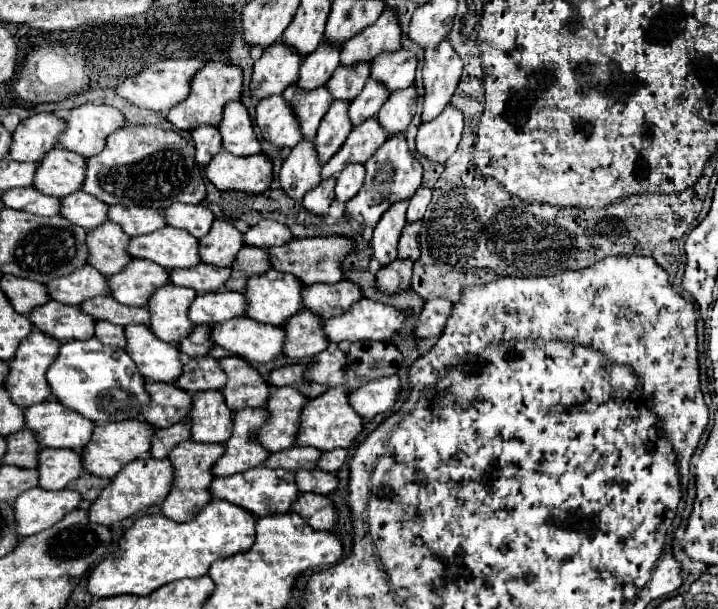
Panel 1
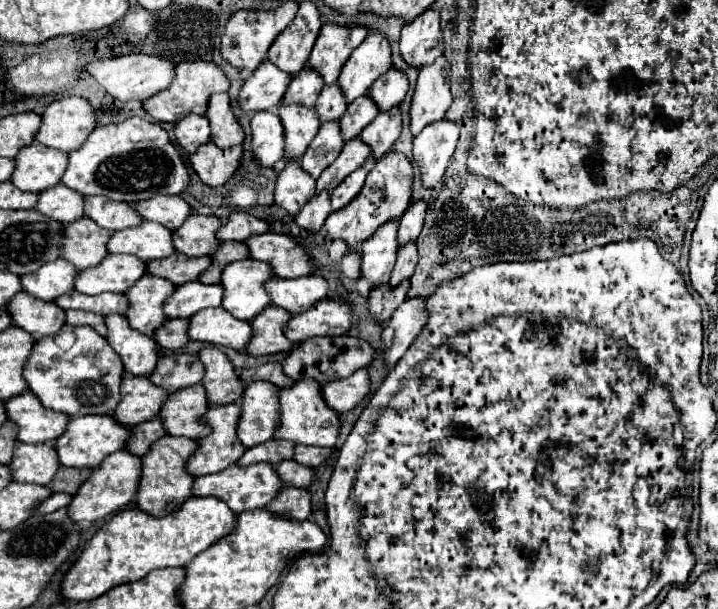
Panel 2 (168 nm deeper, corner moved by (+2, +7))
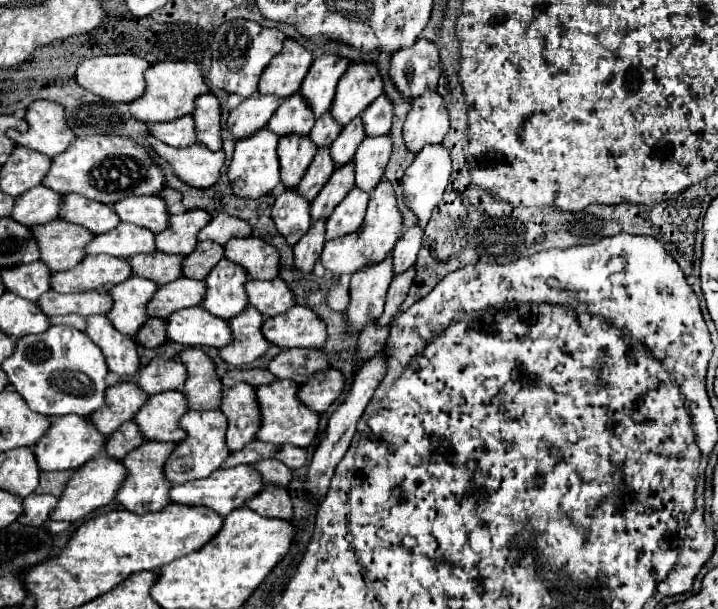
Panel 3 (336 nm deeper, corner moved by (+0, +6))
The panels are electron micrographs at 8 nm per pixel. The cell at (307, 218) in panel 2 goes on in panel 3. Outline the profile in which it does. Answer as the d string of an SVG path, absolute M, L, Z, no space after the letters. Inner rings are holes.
M314 222L308 234L304 234L304 238L294 248L294 268L296 270L304 274L310 274L314 270L322 254L322 248L324 248L324 224L326 222Z

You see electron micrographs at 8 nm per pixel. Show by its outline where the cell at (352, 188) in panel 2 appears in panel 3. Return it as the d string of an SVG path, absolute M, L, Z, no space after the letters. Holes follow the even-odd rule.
M352 190L344 202L336 206L332 216L326 222L326 240L334 240L346 234L356 232L366 216L366 206L368 206L368 194L362 190Z

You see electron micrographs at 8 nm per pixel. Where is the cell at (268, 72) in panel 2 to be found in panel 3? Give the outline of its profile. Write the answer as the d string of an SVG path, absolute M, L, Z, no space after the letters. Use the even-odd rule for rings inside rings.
M256 92L252 98L246 98L236 110L230 112L226 126L236 140L250 138L268 124L278 106L280 102L276 102L276 98L264 98L264 94Z

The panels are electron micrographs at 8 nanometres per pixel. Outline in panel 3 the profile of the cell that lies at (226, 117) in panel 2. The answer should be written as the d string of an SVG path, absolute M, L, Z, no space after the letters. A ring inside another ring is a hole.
M210 92L198 96L192 118L196 124L196 140L208 150L220 150L220 100Z

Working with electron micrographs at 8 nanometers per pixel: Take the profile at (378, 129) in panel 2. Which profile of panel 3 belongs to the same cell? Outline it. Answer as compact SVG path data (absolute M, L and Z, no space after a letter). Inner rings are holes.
M390 136L384 138L364 138L360 144L356 156L354 156L354 166L356 166L356 188L364 192L372 192L380 178L384 176L384 168L388 164L392 152Z

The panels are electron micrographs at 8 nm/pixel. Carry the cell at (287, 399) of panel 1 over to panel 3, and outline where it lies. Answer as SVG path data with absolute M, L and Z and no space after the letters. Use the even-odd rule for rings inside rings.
M234 384L232 388L224 388L220 410L228 420L226 446L230 452L236 452L248 442L256 440L256 432L260 428L260 410L256 406L254 388L248 384Z

